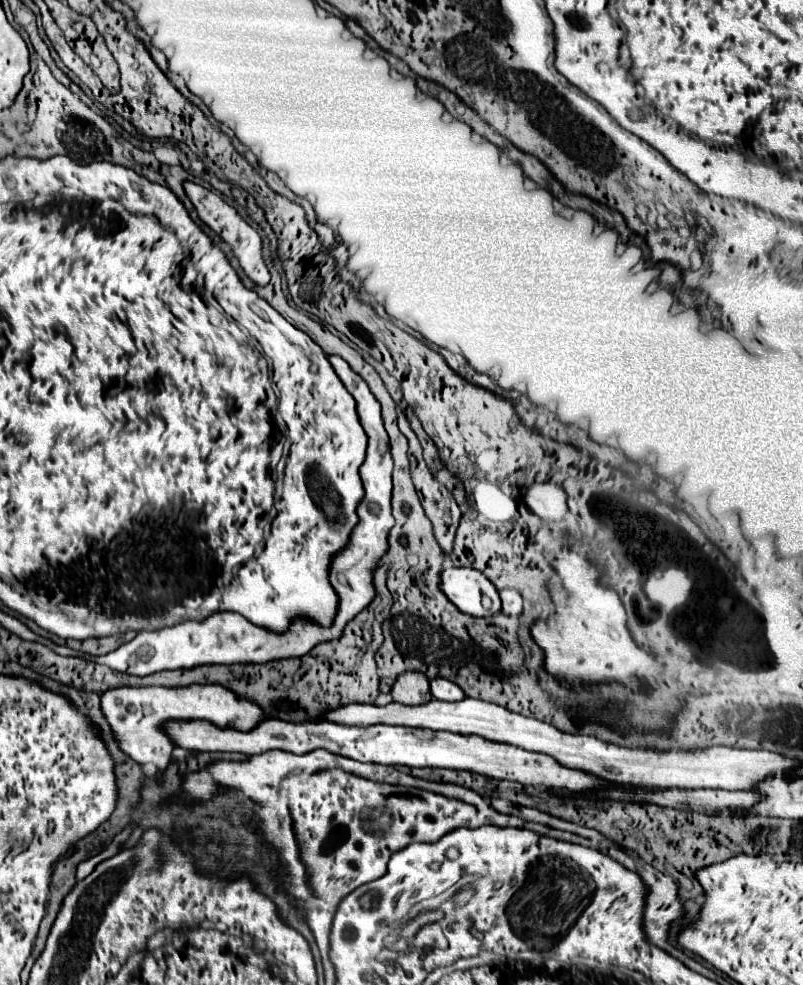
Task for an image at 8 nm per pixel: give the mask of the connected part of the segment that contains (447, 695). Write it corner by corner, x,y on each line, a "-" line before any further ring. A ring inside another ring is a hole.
446,678
430,680
430,690
432,690
432,696
436,700
442,700
442,702
446,702
446,700
464,700
466,698
466,694
454,682
450,682

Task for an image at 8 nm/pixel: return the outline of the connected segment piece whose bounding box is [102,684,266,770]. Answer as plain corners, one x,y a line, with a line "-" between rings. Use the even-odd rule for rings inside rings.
190,684
180,688
114,688
102,694
102,710
112,724
120,748
130,754
140,764
152,764
164,770
172,760
172,740
164,732
168,720
208,720
218,728
234,728
250,732
266,716
258,704
252,700
242,700
226,686
220,684

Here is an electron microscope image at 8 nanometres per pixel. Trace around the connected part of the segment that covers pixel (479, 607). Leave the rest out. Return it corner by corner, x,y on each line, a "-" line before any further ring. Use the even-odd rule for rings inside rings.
450,568
450,570
444,570
440,574
440,590
444,592
444,596
464,614
470,614
470,616
494,616
502,610
502,602
500,602
500,596
498,596
498,590
494,588
494,584
478,570
474,568
-
488,598
490,600
490,608
484,608
482,600

